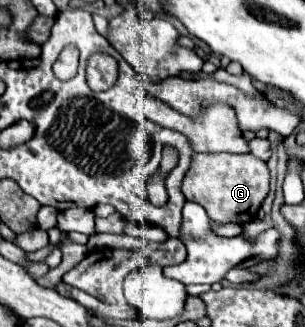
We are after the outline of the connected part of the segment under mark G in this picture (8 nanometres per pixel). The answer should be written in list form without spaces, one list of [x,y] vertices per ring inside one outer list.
[[[193,153],[181,189],[185,199],[199,203],[215,223],[251,223],[257,219],[257,211],[269,193],[269,179],[267,163],[257,161],[251,153]]]

